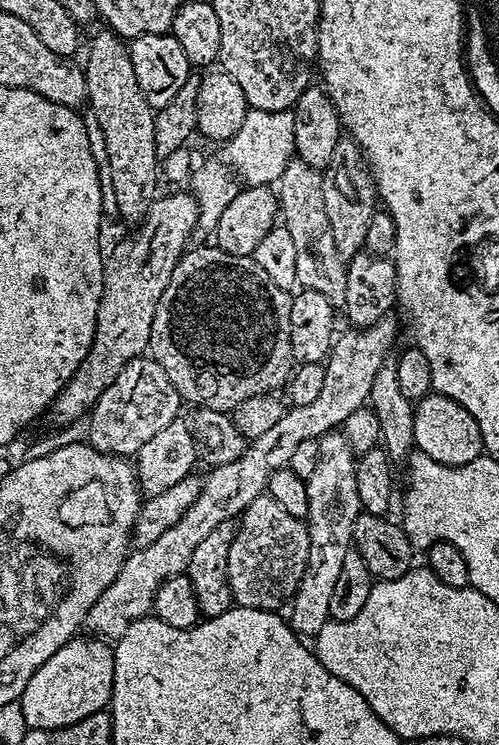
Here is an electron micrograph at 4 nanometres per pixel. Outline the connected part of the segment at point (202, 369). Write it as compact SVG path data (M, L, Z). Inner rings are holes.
M219 246L194 248L180 257L158 302L148 352L166 370L181 401L228 414L247 399L275 393L275 388L283 389L289 383L294 371L290 320L293 297L279 288L251 255L230 254Z

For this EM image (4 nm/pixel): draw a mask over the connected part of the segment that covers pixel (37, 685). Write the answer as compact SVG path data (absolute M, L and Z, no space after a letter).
M77 634L67 640L30 678L26 690L19 698L22 714L29 729L47 729L70 727L82 722L96 712L103 712L112 703L112 687L114 686L114 660L116 653L107 639L97 638L92 634Z

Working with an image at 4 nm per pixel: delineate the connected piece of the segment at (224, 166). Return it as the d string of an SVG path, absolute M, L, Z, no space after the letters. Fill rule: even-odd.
M249 108L242 130L234 138L219 145L220 153L216 160L209 159L206 168L195 177L194 195L196 205L200 208L199 223L215 226L222 218L223 210L234 199L238 191L236 176L241 185L254 188L260 185L272 186L279 181L286 166L297 155L295 146L295 111L292 110L258 110Z

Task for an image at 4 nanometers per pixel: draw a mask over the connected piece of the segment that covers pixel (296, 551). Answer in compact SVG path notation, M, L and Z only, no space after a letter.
M270 495L260 496L239 517L236 537L228 551L228 585L232 591L233 601L241 608L275 612L283 609L296 595L300 579L308 565L308 526L301 517L290 514Z

